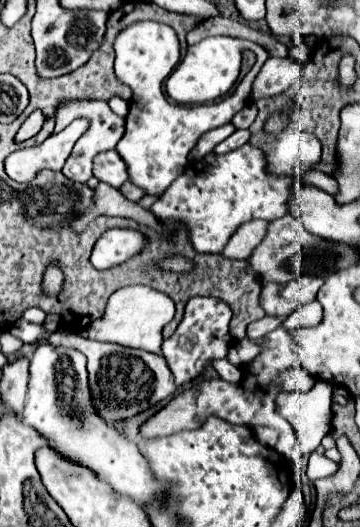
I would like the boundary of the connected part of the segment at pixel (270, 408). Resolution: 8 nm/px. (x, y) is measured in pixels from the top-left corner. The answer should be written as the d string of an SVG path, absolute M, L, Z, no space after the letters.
M263 348L261 354L243 368L247 370L247 374L239 384L231 384L231 382L217 378L217 380L205 380L193 386L191 390L181 392L165 408L161 408L153 418L149 418L141 426L141 436L155 438L155 436L169 436L179 430L193 430L193 428L199 428L207 416L213 416L213 414L223 420L229 420L231 424L249 424L251 428L257 428L257 426L277 428L279 414L273 404L275 394L277 394L275 376L281 370L291 368L295 364L297 362L293 360L293 356L287 356L277 348Z

